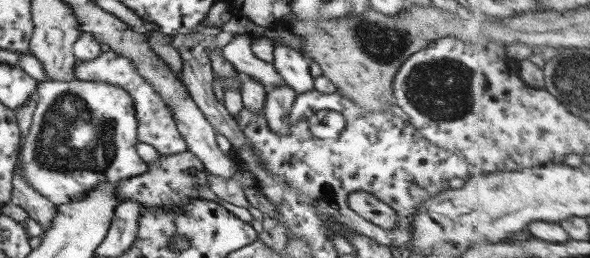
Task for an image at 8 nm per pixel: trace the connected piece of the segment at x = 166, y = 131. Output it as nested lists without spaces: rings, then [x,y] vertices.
[[[110,48],[92,61],[76,58],[74,77],[75,79],[80,79],[80,81],[100,81],[127,89],[130,97],[134,99],[138,141],[152,145],[160,155],[176,155],[187,151],[187,143],[178,131],[176,120],[172,116],[172,108],[166,104],[162,94],[156,92],[156,88],[136,70],[134,60],[124,57]]]

